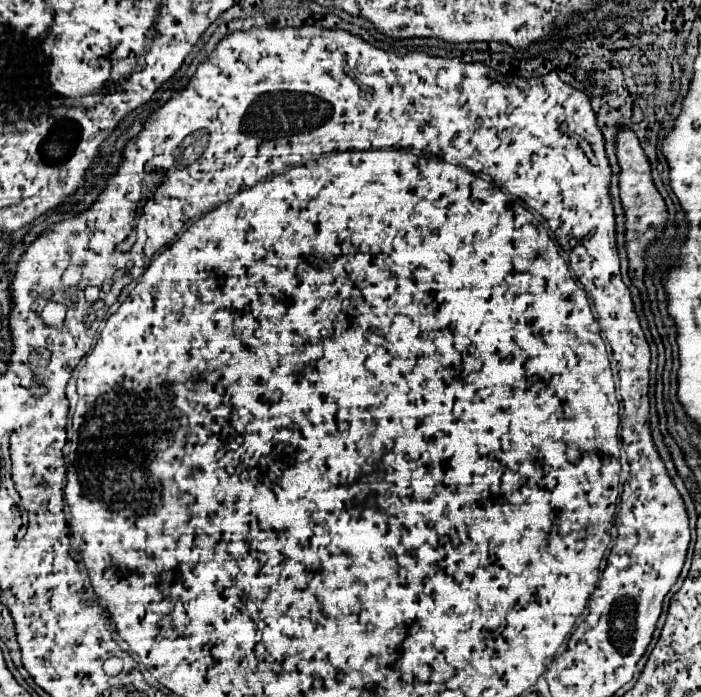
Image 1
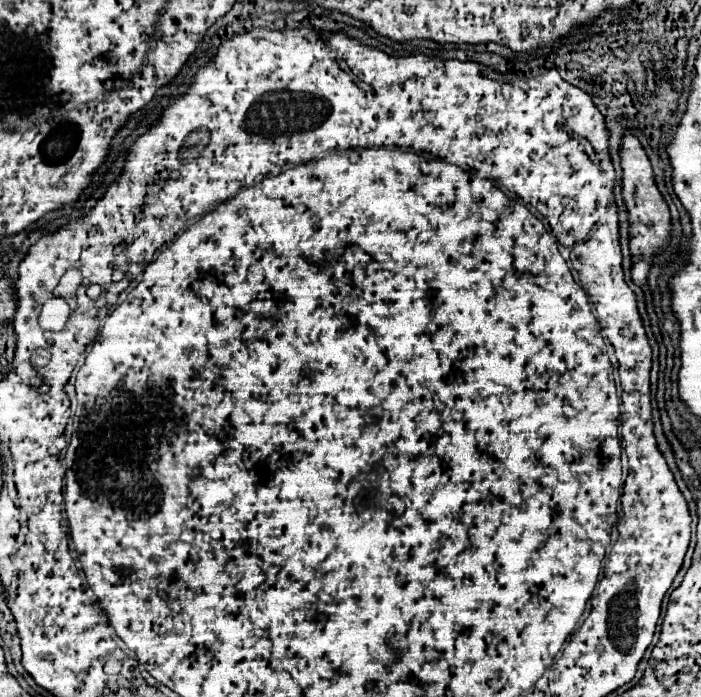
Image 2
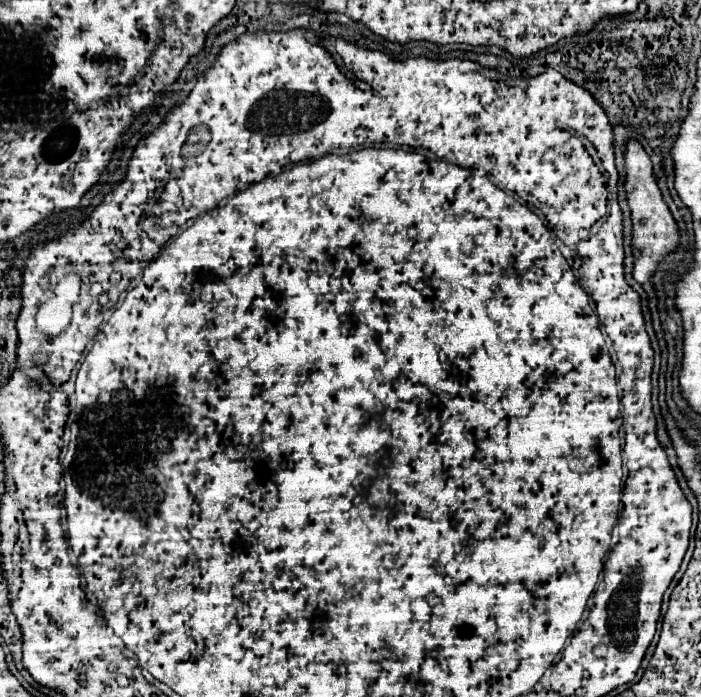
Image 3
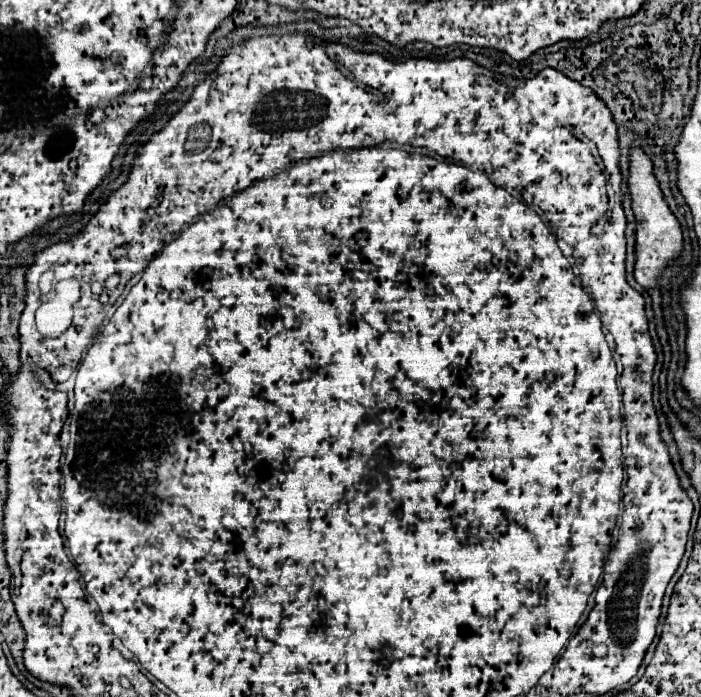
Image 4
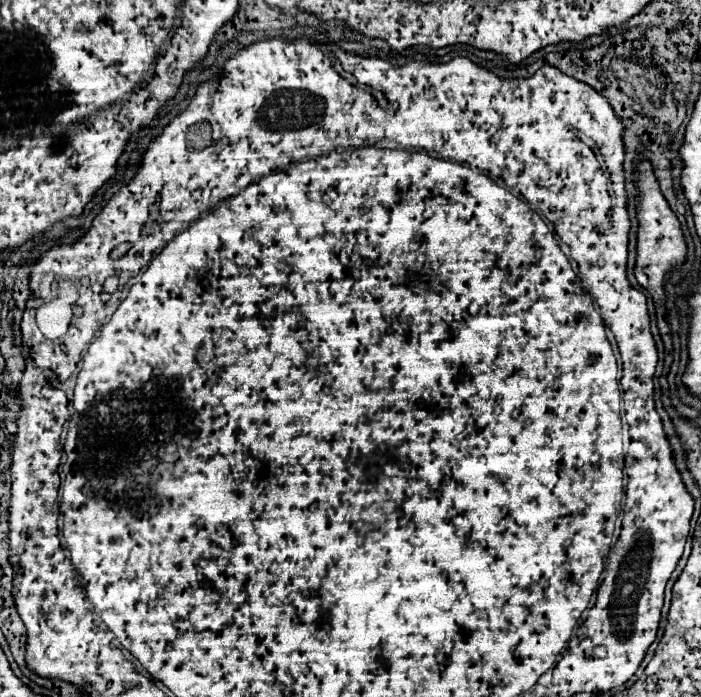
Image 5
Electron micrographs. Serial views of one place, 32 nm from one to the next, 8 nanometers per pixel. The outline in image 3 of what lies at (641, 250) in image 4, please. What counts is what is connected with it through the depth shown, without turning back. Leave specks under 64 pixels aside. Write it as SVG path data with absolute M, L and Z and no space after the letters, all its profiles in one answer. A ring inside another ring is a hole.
M630 138L626 142L624 166L626 166L626 180L624 180L626 200L630 206L630 214L632 214L632 254L634 254L632 276L640 286L646 288L646 286L650 286L650 278L652 278L656 264L660 264L660 260L676 248L678 228L662 198L662 192L658 190L658 184L656 184L656 178L652 172L652 162L638 140Z

